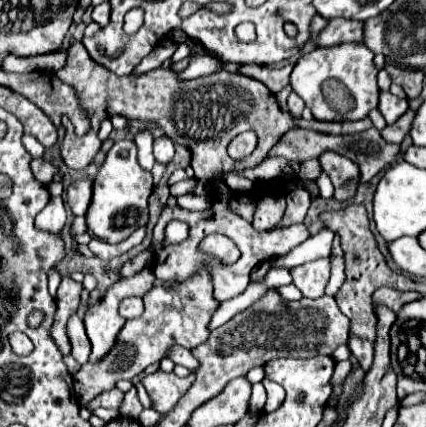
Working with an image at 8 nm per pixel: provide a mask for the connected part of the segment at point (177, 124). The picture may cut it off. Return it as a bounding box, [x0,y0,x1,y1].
[56,42,372,180]

